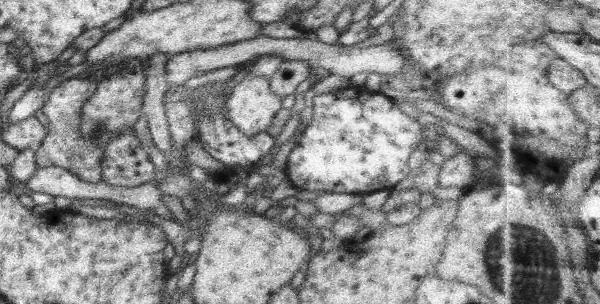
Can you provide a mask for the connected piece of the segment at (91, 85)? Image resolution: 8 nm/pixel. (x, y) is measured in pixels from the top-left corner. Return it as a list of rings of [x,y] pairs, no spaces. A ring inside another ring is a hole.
[[[69,78],[62,81],[58,87],[50,93],[48,101],[44,101],[41,107],[43,113],[48,117],[46,130],[48,135],[37,148],[35,148],[35,161],[37,167],[60,167],[76,175],[78,179],[87,183],[102,182],[102,147],[86,140],[86,137],[80,134],[80,120],[82,106],[96,89],[96,82],[88,79]]]

